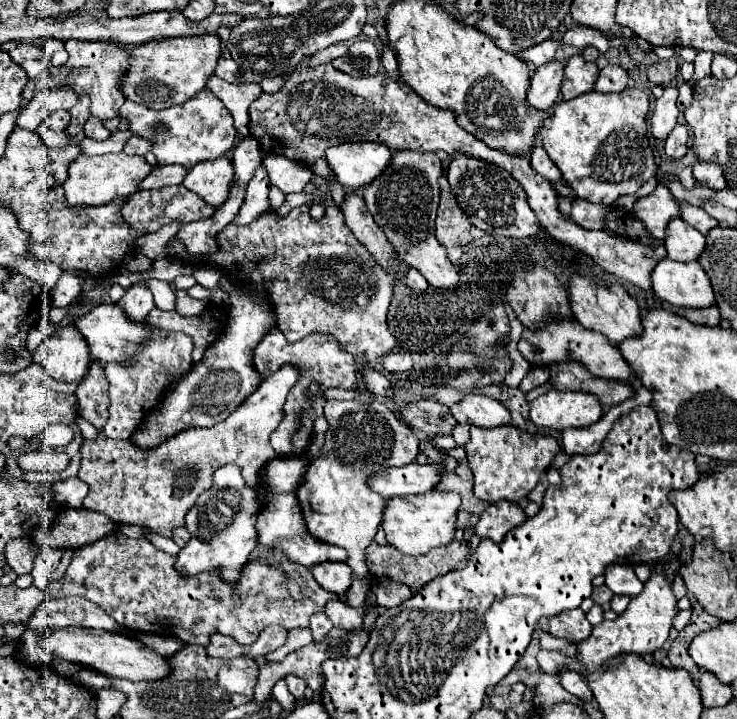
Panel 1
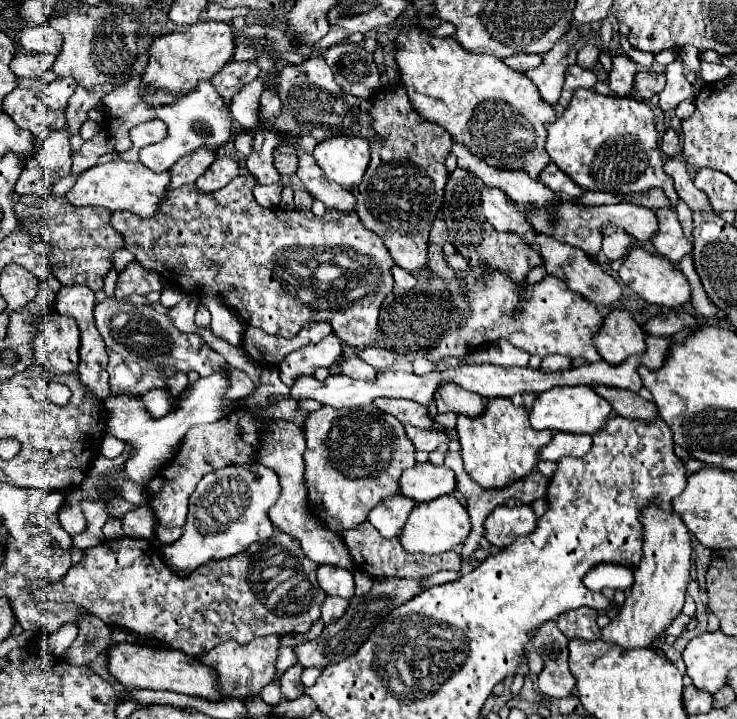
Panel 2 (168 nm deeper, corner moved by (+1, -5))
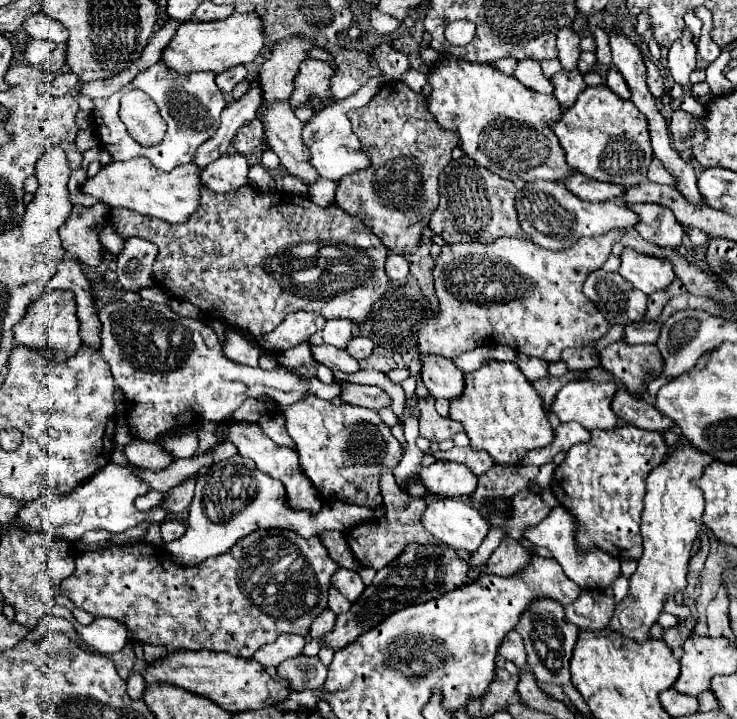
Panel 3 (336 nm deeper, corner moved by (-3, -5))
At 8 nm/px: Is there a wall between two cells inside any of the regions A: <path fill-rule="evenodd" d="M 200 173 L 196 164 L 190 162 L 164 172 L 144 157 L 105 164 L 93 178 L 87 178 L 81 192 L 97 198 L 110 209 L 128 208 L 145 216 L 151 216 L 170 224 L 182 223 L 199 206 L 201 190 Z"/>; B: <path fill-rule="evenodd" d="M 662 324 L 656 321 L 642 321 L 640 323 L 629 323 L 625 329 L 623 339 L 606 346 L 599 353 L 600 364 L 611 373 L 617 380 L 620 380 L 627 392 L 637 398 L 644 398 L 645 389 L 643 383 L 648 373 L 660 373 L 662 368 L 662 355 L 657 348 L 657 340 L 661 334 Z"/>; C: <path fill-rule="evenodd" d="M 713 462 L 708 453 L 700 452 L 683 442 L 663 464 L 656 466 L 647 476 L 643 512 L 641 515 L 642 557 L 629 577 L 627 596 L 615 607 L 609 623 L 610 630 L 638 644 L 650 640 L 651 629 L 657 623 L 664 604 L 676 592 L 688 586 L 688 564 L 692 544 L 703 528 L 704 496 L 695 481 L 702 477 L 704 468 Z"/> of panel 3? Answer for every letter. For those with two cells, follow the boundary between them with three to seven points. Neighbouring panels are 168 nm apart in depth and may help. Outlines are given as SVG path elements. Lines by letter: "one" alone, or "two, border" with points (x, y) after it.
A: one
B: two, border (622, 339), (633, 344), (656, 343)
C: one

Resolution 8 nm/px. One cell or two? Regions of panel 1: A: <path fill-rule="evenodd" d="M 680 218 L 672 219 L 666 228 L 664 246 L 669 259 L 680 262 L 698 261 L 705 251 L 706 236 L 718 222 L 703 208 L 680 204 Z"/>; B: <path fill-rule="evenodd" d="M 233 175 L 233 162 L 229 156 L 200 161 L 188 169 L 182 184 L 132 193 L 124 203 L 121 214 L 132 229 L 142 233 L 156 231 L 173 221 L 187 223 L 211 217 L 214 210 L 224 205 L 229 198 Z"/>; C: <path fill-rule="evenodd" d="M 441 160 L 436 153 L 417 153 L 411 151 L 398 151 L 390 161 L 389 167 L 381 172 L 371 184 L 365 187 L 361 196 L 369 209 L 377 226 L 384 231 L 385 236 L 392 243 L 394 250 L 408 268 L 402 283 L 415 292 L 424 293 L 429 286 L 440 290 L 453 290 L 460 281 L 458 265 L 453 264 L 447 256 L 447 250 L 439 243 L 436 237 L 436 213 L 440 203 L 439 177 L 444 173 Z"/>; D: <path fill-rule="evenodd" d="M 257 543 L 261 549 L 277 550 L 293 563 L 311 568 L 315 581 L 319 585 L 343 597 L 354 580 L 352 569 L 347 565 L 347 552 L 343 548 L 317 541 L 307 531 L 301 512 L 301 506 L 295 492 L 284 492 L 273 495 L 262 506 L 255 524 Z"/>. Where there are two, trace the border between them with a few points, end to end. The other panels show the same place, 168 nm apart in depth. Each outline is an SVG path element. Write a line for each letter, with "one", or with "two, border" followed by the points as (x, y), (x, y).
A: two, border (680, 218), (693, 227), (706, 235)
B: two, border (182, 185), (189, 188), (202, 200), (215, 208)
C: two, border (408, 268), (414, 268), (429, 285)
D: two, border (345, 562), (341, 560), (325, 560), (310, 567)

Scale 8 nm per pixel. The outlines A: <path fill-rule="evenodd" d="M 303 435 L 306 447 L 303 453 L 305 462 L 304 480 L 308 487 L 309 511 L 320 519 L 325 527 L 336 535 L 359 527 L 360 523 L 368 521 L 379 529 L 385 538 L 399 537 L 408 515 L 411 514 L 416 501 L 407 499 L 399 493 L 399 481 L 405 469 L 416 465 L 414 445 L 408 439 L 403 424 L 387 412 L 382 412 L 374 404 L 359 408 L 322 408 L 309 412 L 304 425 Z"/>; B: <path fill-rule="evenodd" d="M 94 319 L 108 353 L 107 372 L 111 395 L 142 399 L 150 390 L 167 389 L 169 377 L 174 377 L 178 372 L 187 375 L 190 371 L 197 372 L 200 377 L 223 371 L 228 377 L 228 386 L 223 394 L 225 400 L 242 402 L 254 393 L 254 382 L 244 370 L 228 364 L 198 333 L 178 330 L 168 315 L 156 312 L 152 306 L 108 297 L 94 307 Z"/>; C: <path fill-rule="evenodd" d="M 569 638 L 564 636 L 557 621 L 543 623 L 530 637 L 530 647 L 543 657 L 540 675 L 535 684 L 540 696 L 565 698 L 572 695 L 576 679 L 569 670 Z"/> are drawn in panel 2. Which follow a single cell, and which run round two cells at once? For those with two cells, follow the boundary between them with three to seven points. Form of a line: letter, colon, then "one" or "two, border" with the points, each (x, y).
A: two, border (398, 493), (396, 492), (384, 497), (367, 514), (367, 520)
B: one
C: one

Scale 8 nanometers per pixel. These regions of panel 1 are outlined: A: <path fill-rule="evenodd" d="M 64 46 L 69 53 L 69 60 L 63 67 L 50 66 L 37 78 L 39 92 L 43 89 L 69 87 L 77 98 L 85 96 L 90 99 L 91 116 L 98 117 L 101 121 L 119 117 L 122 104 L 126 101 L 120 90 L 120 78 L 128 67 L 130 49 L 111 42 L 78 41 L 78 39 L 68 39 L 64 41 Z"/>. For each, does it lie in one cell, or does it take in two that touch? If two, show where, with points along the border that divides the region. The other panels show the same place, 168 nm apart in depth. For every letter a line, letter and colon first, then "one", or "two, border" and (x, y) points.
A: one

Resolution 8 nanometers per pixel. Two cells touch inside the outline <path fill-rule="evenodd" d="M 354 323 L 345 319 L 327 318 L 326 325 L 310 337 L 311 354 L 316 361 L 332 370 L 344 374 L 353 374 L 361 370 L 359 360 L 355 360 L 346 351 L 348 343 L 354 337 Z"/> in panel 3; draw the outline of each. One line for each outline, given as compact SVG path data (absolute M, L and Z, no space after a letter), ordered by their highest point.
M327 318L324 328L319 330L319 332L315 332L307 341L311 347L327 344L329 347L339 348L344 351L354 337L355 327L354 323L349 323L345 319Z
M322 344L319 347L311 347L311 351L316 361L332 370L339 370L344 374L353 374L361 370L359 360L355 360L346 350L341 351L339 348Z

